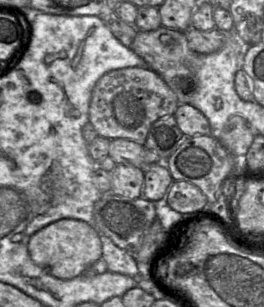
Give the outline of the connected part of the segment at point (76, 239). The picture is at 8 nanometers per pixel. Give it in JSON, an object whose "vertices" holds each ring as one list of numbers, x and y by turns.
{"vertices":[[60,219,35,232,27,249,31,260,46,273,62,279,73,279,100,261,102,244,97,231,88,223,77,219]]}

